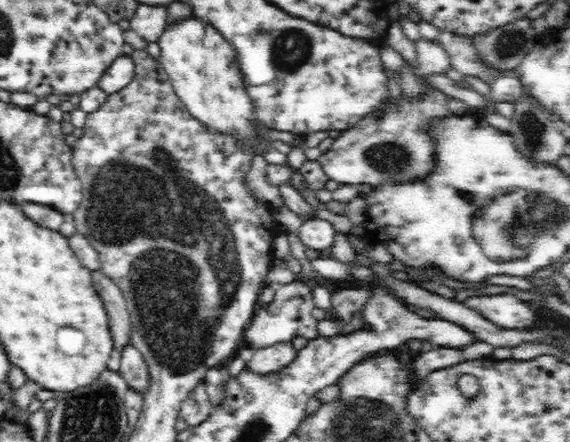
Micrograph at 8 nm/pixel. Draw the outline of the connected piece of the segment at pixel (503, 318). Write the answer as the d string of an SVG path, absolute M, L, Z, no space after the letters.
M504 293L504 295L488 295L488 297L470 297L466 299L466 305L482 311L484 317L488 317L500 327L526 329L536 325L536 309L516 299L514 295Z

